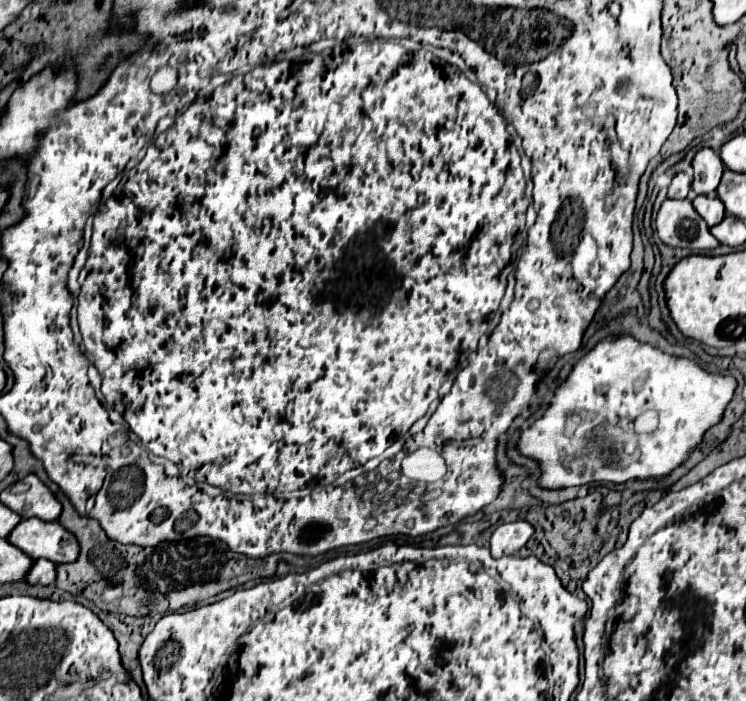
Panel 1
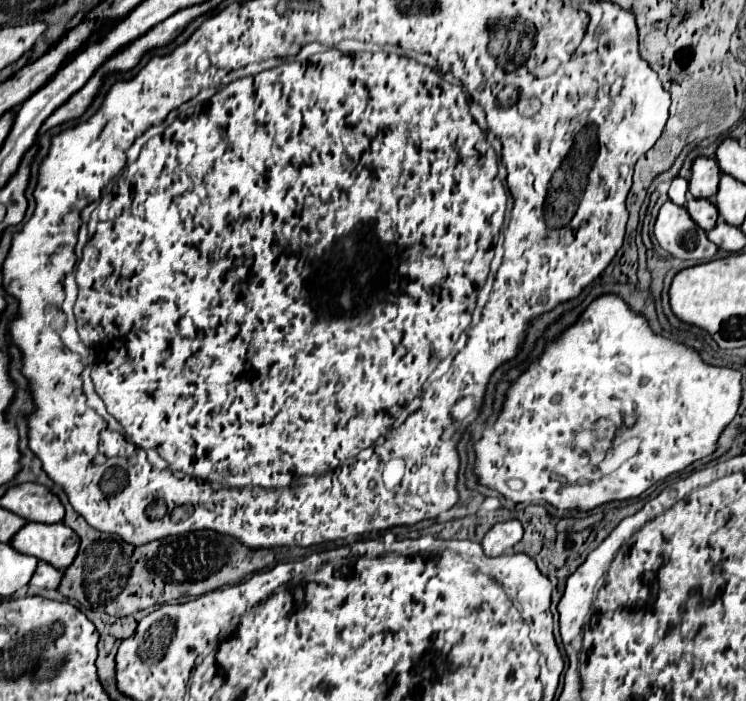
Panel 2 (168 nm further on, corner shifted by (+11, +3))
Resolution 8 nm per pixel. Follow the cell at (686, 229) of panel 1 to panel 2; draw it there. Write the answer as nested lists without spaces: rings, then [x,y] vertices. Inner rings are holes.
[[[666,201],[654,223],[654,235],[662,249],[678,259],[710,261],[718,247],[706,237],[704,229],[698,227],[688,215],[686,207]]]

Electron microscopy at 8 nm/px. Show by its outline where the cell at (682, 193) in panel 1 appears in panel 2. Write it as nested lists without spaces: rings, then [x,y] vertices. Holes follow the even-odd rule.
[[[676,177],[670,185],[668,197],[676,205],[686,205],[686,201],[688,201],[688,181],[684,177]]]

